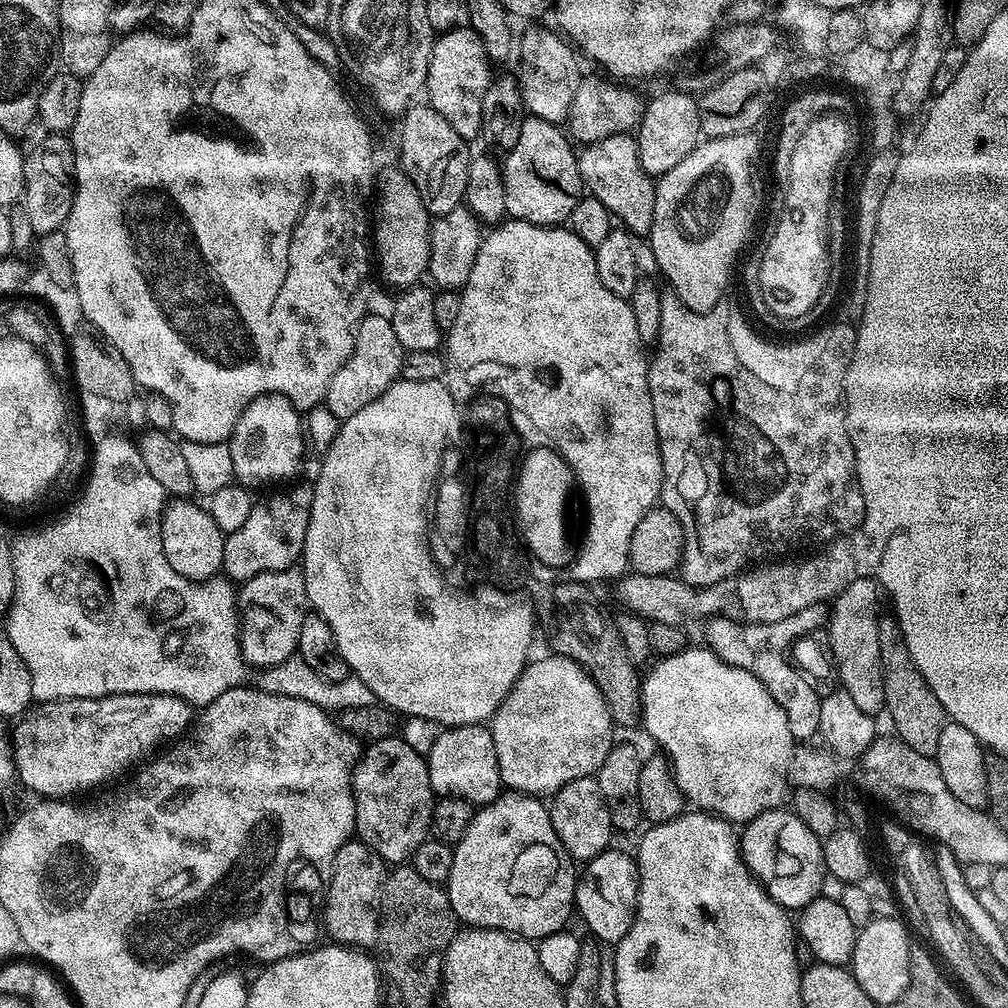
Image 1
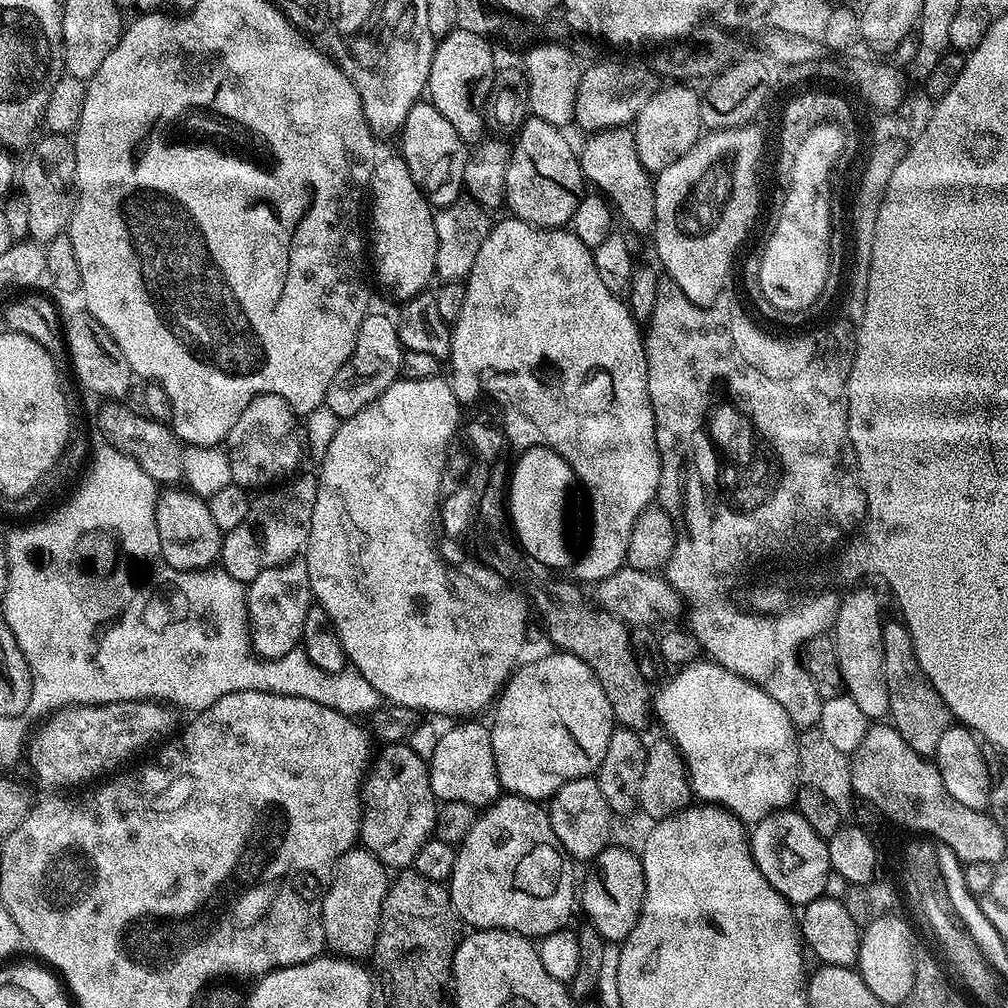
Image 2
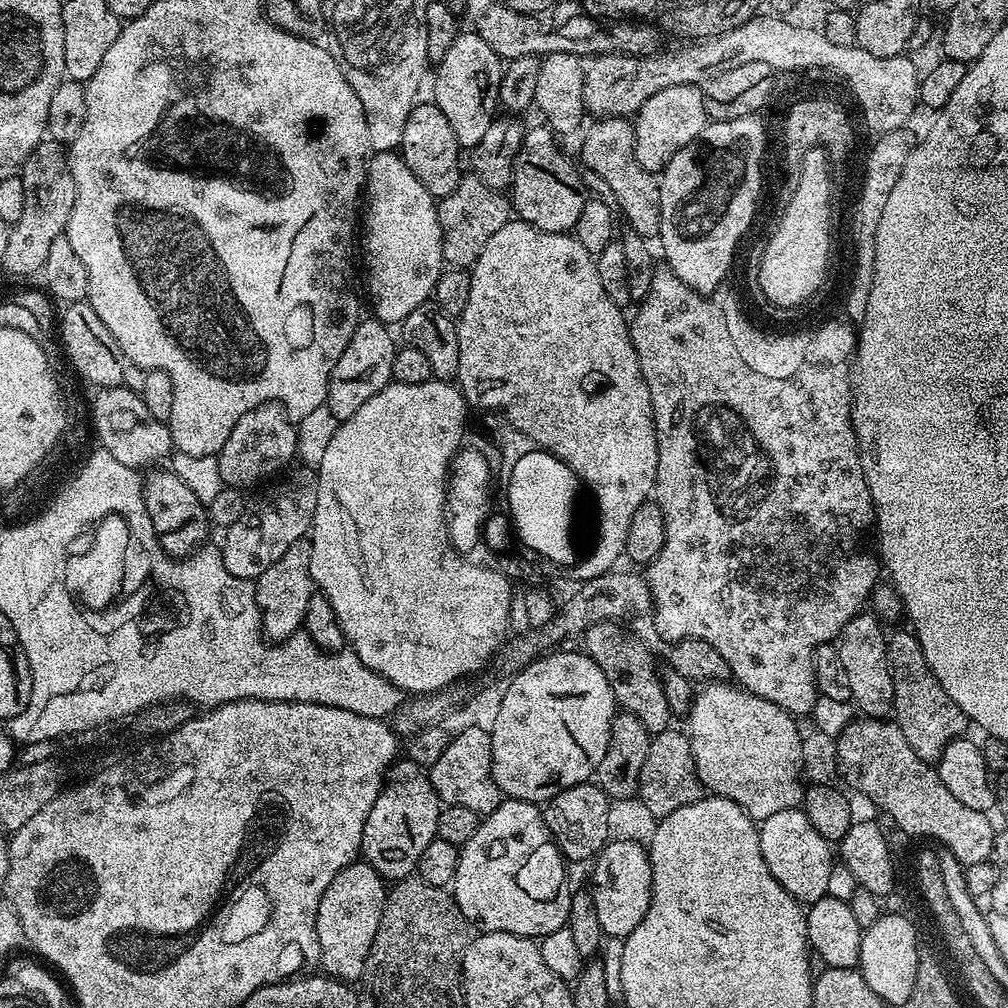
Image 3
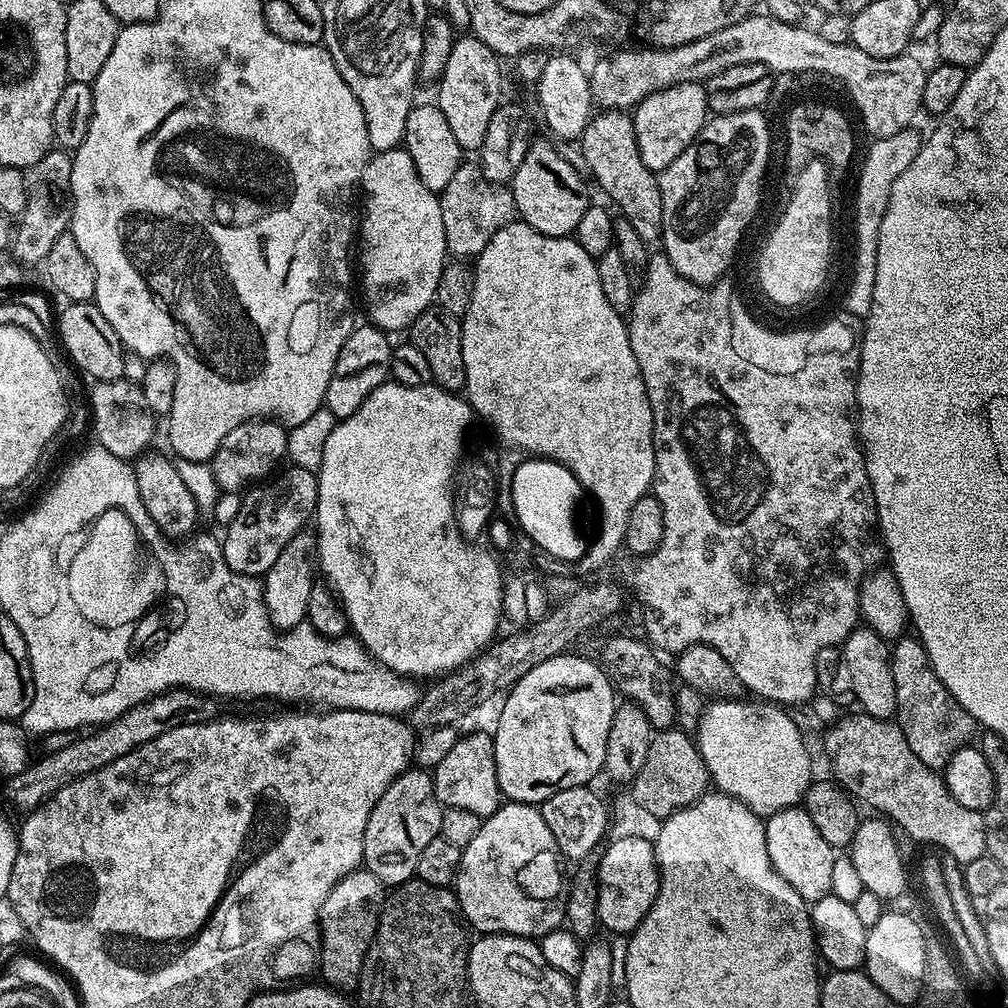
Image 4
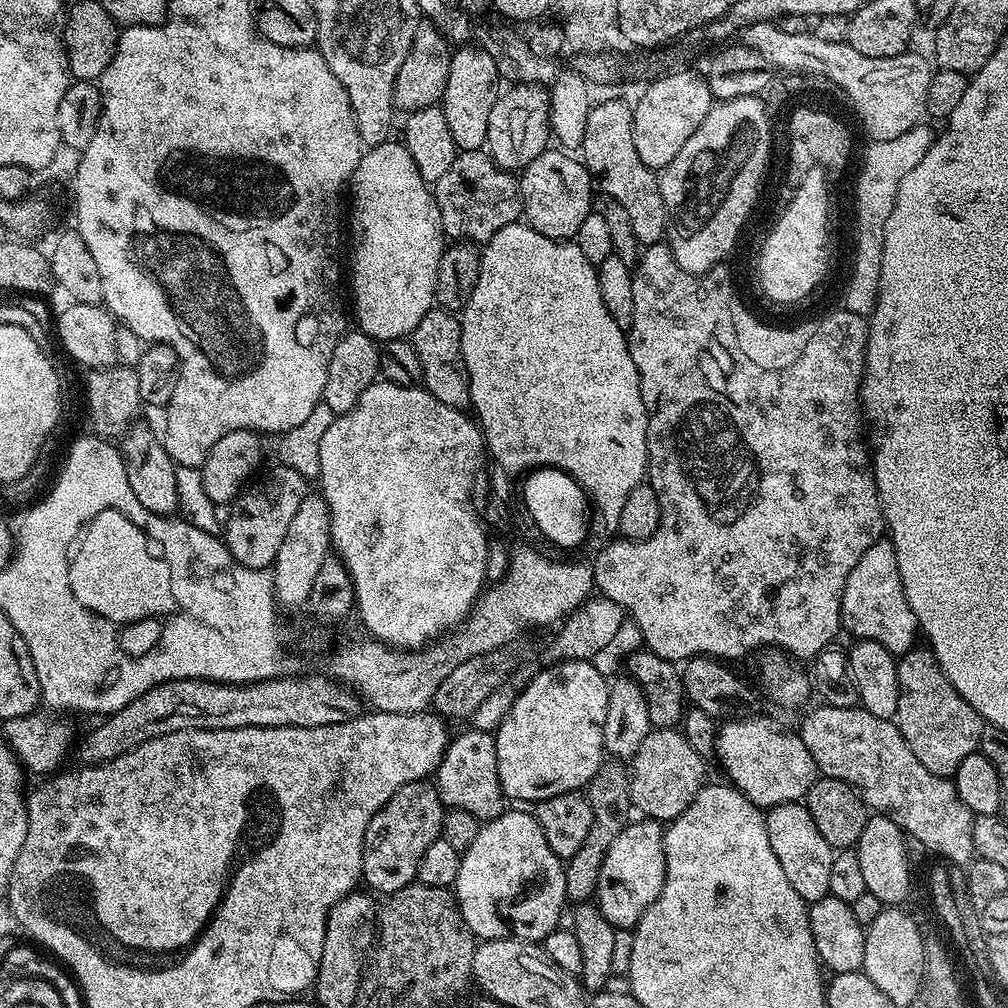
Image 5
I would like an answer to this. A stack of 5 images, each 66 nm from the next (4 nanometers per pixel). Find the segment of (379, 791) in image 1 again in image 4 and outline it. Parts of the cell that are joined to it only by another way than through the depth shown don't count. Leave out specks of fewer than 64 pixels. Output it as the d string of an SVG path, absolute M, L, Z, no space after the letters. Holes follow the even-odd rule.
M420 766L409 767L378 798L364 835L363 867L372 872L385 886L405 884L416 875L418 857L422 849L440 835L444 808L436 796L433 773Z

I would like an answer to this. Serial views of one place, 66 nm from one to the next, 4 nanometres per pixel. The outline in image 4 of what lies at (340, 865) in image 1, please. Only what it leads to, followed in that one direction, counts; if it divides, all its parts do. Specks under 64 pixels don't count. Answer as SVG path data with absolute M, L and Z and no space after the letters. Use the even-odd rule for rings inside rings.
M367 870L346 874L346 878L339 880L334 890L326 894L326 902L322 902L320 911L318 973L327 987L333 990L357 987L360 971L364 969L364 955L376 936L385 899L385 884Z

